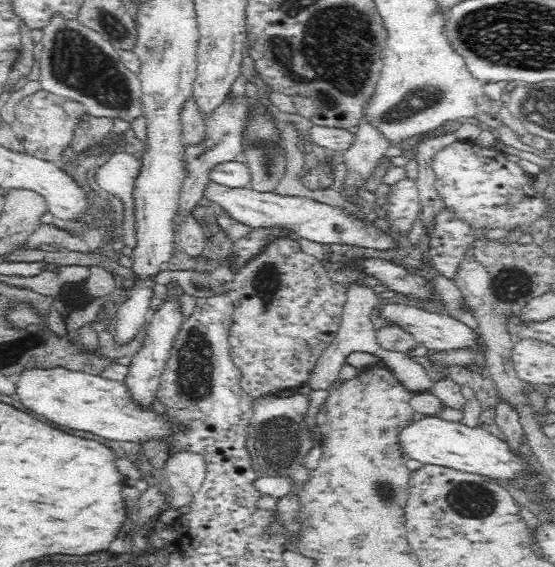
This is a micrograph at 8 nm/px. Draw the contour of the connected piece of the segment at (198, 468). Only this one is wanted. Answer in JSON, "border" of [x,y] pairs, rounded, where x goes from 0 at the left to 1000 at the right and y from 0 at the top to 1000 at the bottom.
{"border":[[[324,795],[305,804],[294,825],[295,845],[306,855],[299,868],[306,873],[308,894],[321,898],[339,891],[371,831],[362,802]]]}

